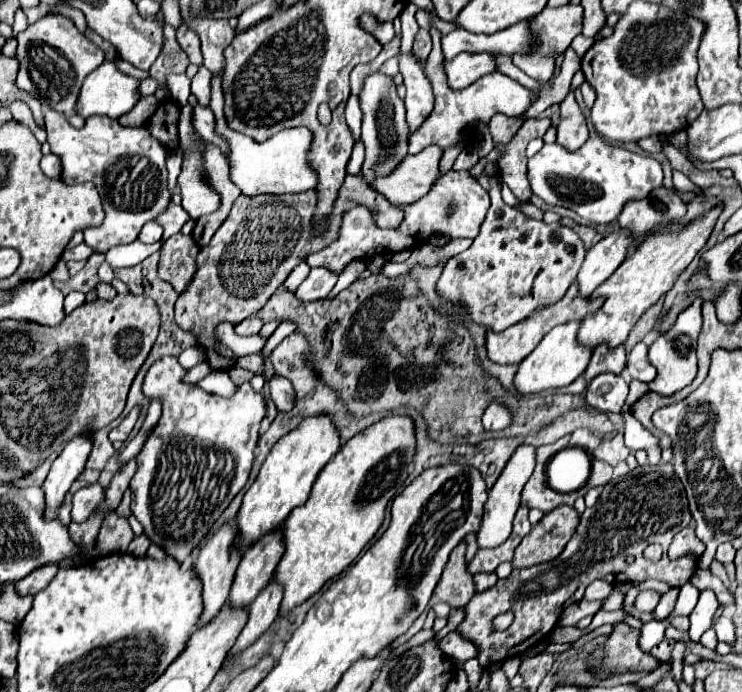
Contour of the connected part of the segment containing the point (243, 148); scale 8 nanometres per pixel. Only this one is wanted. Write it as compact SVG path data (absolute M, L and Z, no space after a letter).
M215 76L211 80L211 110L215 114L215 134L219 134L227 142L227 164L229 178L245 196L257 194L297 194L315 188L317 174L307 164L307 152L311 146L311 132L307 128L287 128L277 132L273 138L265 142L255 142L245 134L231 130L223 116L223 76Z

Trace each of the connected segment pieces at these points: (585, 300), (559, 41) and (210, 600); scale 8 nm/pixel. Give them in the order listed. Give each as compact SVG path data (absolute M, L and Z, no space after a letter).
M573 284L561 300L557 300L551 306L537 308L531 316L527 316L527 320L511 326L511 328L507 328L503 332L491 332L491 330L487 330L487 352L489 352L489 358L493 362L497 362L497 364L519 364L519 362L523 362L535 350L535 346L543 340L543 336L551 328L555 328L559 324L567 324L571 320L583 320L585 316L593 314L599 308L599 304L603 304L603 300L591 300L589 296L583 296L579 292L579 286Z
M567 4L567 6L559 6L559 8L545 8L541 14L535 14L529 18L529 32L535 36L531 40L531 50L525 54L515 54L513 64L517 68L521 68L527 76L531 76L533 80L539 82L547 82L553 76L555 70L555 60L557 56L565 54L565 50L569 48L571 40L581 34L581 20L583 20L583 8L577 4Z
M229 520L225 522L209 540L207 544L201 548L199 552L199 558L195 562L195 570L201 578L201 584L203 584L203 602L205 602L205 612L201 616L201 622L209 622L219 610L221 606L227 602L229 598L229 590L231 590L231 584L233 584L233 576L235 576L235 570L241 562L241 554L239 550L235 548L235 540L237 540L237 520Z

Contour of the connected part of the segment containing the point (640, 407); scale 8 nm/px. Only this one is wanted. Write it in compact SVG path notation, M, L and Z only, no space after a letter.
M681 390L681 392L677 392L675 396L669 396L669 398L663 398L663 396L659 396L659 394L655 394L655 392L647 392L645 396L641 396L641 398L631 406L631 414L633 414L647 430L655 432L655 426L653 426L653 422L651 422L653 412L655 412L657 408L663 408L663 406L669 406L669 404L675 404L675 402L683 400L683 398L685 398L683 392L685 392L685 390Z

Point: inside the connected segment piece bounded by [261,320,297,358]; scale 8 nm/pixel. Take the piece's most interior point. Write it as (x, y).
(287, 327)

